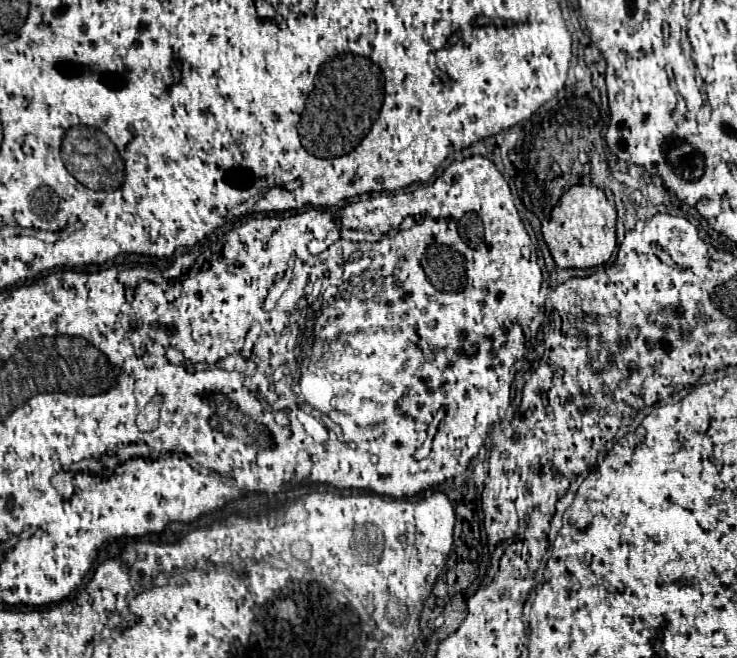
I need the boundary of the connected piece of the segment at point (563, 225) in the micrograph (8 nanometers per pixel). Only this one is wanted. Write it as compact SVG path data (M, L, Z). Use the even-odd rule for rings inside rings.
M575 185L571 187L559 203L553 207L551 217L543 223L543 239L555 259L563 269L567 267L595 267L609 261L615 249L615 205L607 201L603 189L595 185Z

